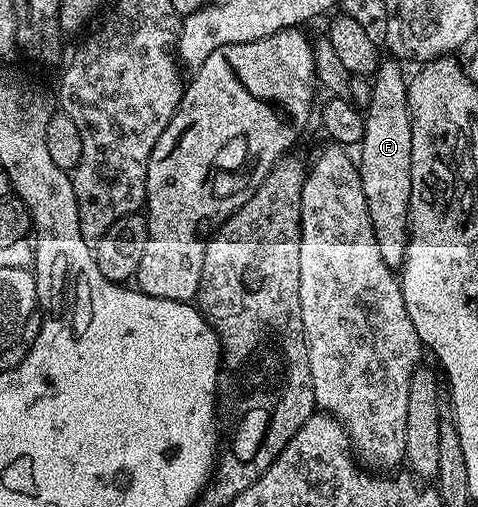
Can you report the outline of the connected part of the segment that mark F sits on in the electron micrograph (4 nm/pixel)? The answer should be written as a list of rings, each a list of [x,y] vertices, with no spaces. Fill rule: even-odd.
[[[397,59],[382,60],[377,66],[376,73],[372,74],[373,90],[371,103],[364,110],[365,134],[359,146],[359,168],[363,195],[367,199],[367,211],[371,219],[371,227],[375,235],[375,243],[379,247],[379,255],[383,263],[390,269],[400,270],[405,262],[407,243],[411,236],[409,227],[409,200],[411,199],[411,119],[409,118],[409,87],[407,73],[401,70],[402,62]]]

